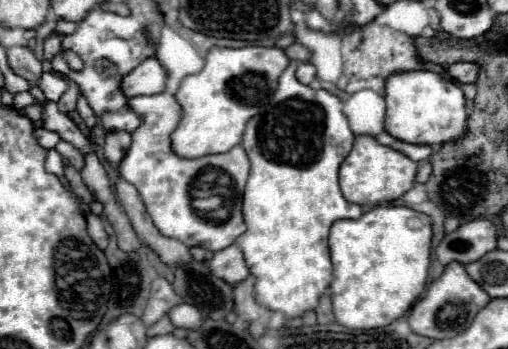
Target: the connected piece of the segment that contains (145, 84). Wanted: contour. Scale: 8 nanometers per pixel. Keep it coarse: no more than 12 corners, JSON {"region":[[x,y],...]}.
{"region":[[147,58],[121,80],[127,98],[159,94],[167,72]]}

